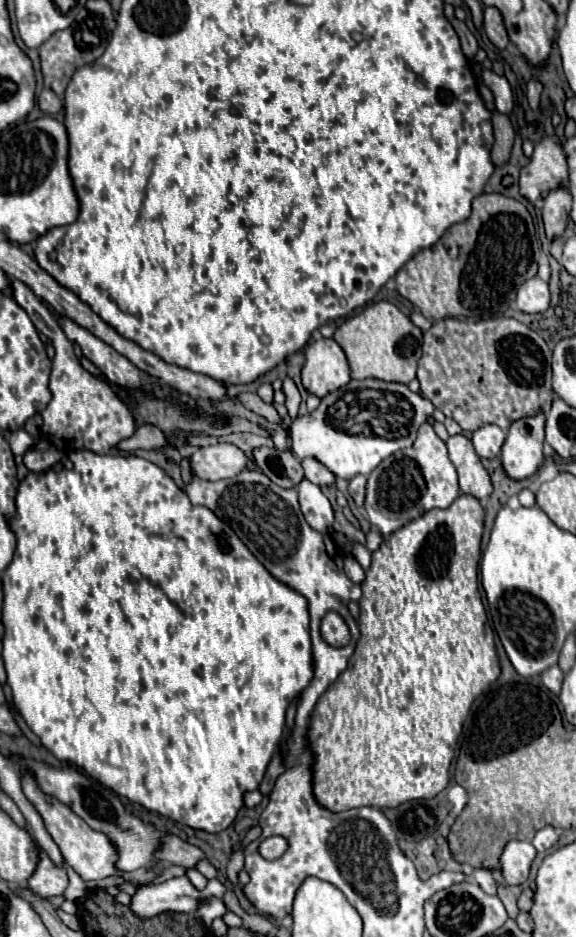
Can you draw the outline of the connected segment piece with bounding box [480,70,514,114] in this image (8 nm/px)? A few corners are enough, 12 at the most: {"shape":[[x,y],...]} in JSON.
{"shape":[[482,70],[484,86],[492,90],[496,110],[510,114],[512,90],[506,78]]}

